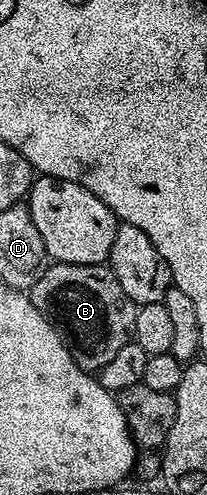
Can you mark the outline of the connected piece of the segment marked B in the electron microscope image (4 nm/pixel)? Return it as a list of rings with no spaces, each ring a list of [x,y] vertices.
[[[55,262],[48,265],[41,280],[31,286],[29,297],[61,335],[76,364],[85,371],[98,372],[105,368],[116,352],[132,341],[137,304],[125,296],[125,288],[117,284],[117,276],[110,265]]]

